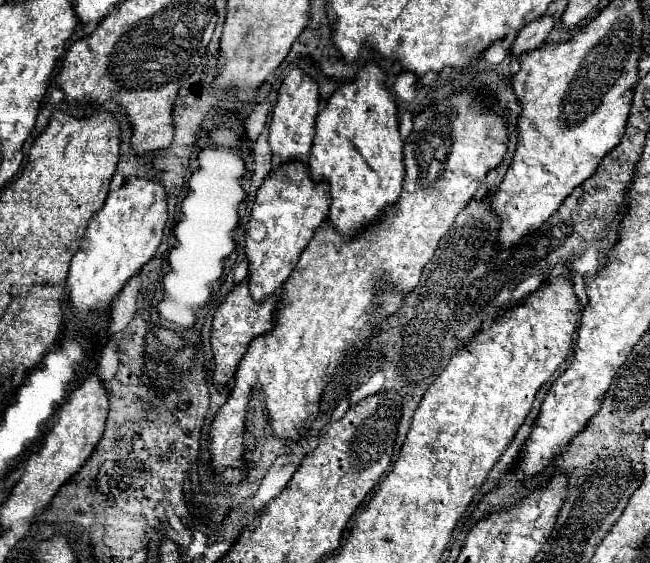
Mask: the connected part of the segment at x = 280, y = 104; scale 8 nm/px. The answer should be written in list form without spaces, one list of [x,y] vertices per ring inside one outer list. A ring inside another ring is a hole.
[[[293,68],[279,88],[279,98],[273,108],[271,116],[271,130],[269,130],[269,144],[273,156],[279,162],[287,160],[303,160],[311,152],[311,142],[315,138],[315,118],[319,114],[319,86],[311,80],[301,68]]]

